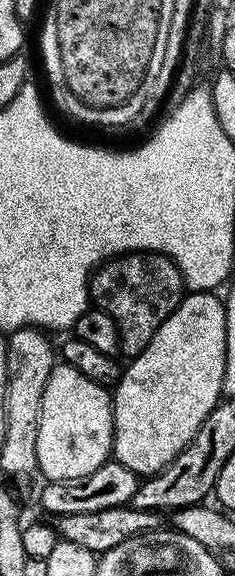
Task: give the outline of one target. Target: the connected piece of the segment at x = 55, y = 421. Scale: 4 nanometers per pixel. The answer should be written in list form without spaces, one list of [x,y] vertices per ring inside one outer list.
[[[64,363],[54,364],[51,375],[47,379],[47,387],[43,391],[43,403],[39,411],[39,439],[35,443],[37,456],[37,473],[45,476],[46,482],[79,480],[91,475],[95,467],[110,460],[113,452],[113,399],[110,390],[99,383],[91,383],[87,375],[79,375],[75,367]]]

